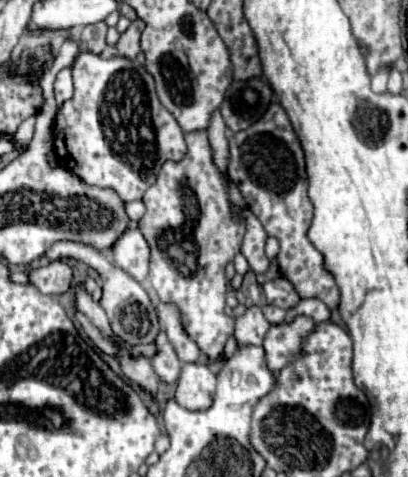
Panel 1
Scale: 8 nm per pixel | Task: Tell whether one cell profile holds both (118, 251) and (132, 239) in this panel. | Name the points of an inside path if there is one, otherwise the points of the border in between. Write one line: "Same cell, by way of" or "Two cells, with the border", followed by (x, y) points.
Same cell, by way of (125, 246)

